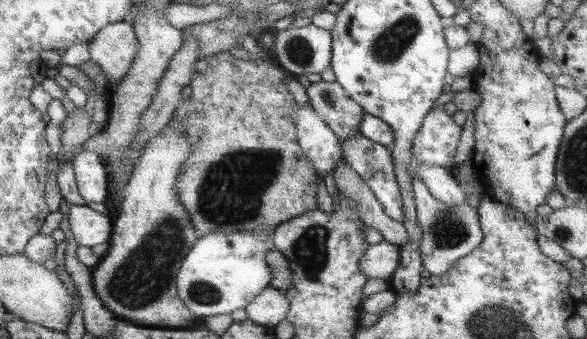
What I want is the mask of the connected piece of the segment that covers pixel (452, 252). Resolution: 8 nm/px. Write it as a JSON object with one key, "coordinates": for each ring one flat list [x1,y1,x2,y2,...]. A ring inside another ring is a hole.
{"coordinates":[[410,162,410,174,412,174,412,189,414,190,414,203,416,203,416,218,424,234,423,241,419,245,423,268,431,275,440,275,454,266,458,259,470,254,470,251,478,248,482,242,483,232,479,223,478,209,473,208,468,200,448,208,438,201,428,191,428,188,417,176,415,162]]}

